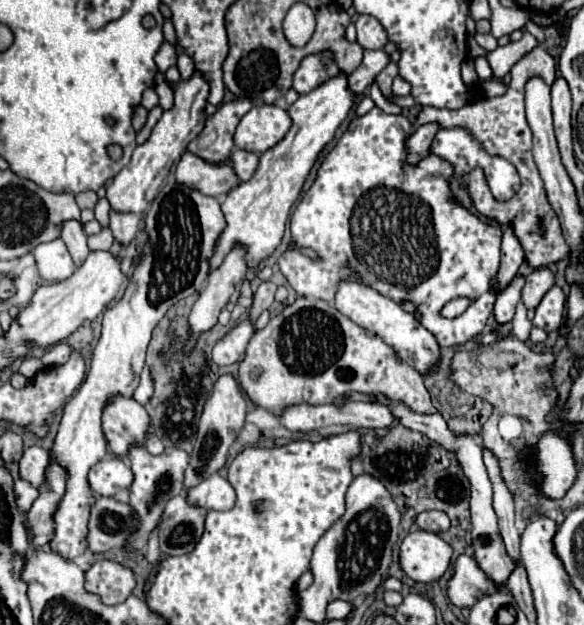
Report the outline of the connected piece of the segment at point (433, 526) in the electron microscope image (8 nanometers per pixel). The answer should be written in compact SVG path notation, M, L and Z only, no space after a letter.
M422 511L416 517L416 525L424 531L434 531L434 533L444 533L450 527L450 519L442 511Z

